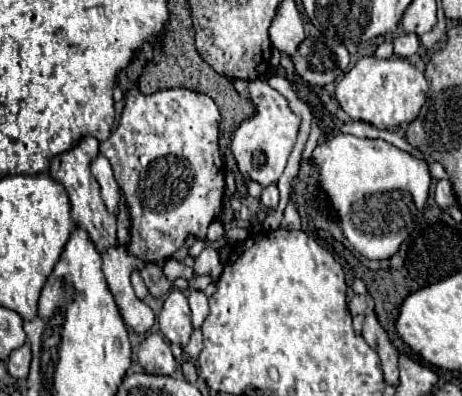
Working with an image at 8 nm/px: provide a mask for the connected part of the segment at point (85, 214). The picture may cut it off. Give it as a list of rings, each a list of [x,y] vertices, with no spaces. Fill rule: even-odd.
[[[93,136],[83,138],[75,148],[71,148],[65,154],[59,154],[51,160],[51,176],[61,182],[67,192],[69,192],[69,200],[71,200],[71,220],[77,228],[85,230],[91,238],[91,242],[95,244],[95,248],[99,252],[105,252],[111,246],[117,246],[117,218],[113,214],[107,212],[103,200],[101,200],[101,188],[95,180],[95,176],[91,174],[91,162],[97,158],[99,154],[99,142]]]

